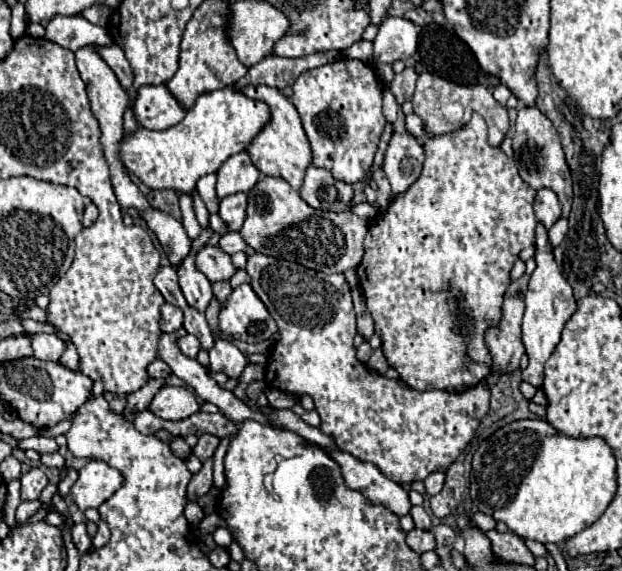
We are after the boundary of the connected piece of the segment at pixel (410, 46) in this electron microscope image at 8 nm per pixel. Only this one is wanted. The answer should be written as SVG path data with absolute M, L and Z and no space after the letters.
M387 17L381 21L379 33L373 39L373 61L383 61L389 65L395 61L407 61L415 53L417 41L419 33L409 19Z

